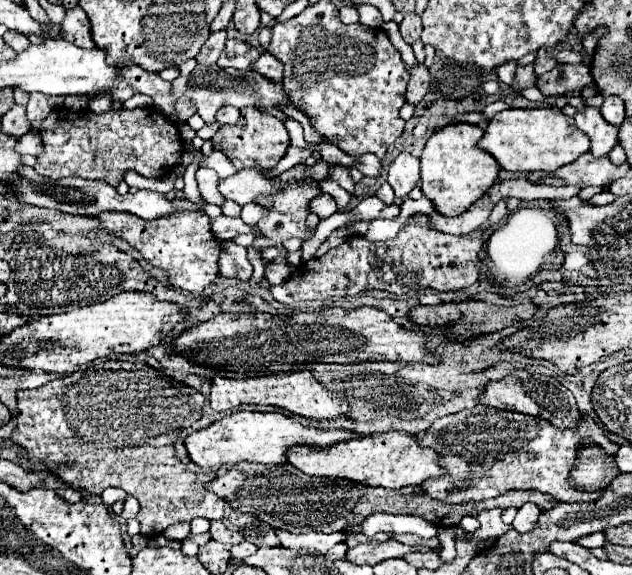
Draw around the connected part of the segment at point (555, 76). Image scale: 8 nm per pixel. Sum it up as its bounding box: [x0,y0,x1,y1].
[537,64,593,96]

